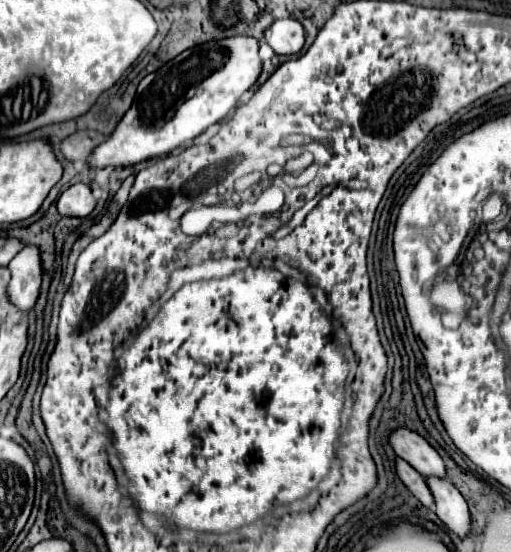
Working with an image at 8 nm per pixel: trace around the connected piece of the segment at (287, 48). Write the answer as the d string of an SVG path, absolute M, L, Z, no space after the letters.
M281 18L271 24L269 46L275 54L297 54L305 44L305 30L295 18Z

